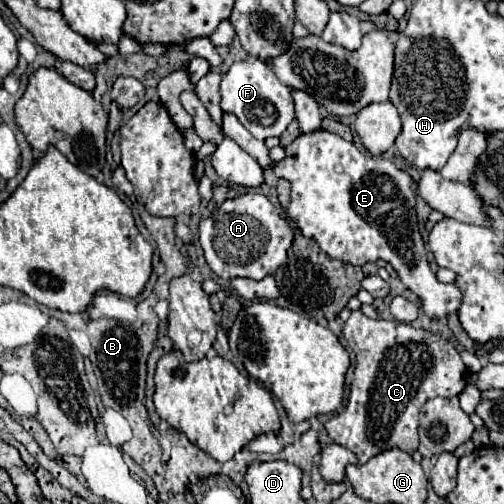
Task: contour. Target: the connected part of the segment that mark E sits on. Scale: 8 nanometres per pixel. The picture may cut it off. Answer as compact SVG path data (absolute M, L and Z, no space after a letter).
M325 129L303 133L299 135L289 147L287 157L279 161L273 171L277 177L287 179L291 183L291 203L289 203L289 217L299 225L305 237L313 237L319 247L331 257L351 265L365 265L377 259L385 259L393 265L401 281L407 289L419 295L423 303L423 311L433 317L447 317L449 313L457 311L461 305L461 291L455 285L439 283L437 277L431 273L427 263L427 251L423 237L417 225L415 213L415 181L407 171L401 171L393 165L393 161L383 157L373 157L359 151L351 141L345 141L337 133L329 133Z

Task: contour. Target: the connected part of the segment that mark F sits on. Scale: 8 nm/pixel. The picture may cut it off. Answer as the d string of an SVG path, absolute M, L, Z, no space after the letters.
M251 57L233 63L231 69L223 75L219 91L223 113L233 113L255 139L265 141L267 137L279 137L287 129L287 125L295 119L291 89L283 85L279 77L271 71L271 67L261 59Z

